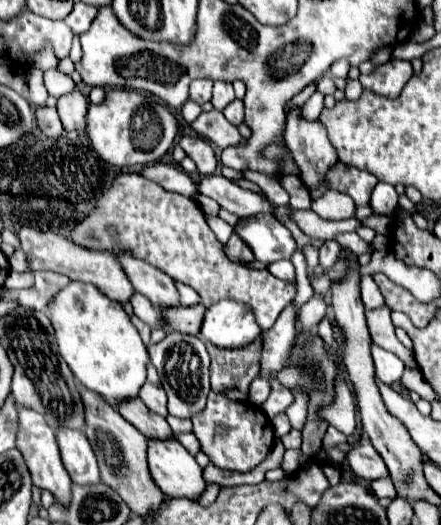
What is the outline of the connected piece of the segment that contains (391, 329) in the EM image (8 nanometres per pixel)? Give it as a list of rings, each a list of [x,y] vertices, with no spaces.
[[[381,306],[381,308],[375,308],[375,310],[367,310],[365,316],[367,316],[367,326],[369,326],[369,332],[371,332],[371,338],[373,338],[373,344],[397,354],[405,366],[409,368],[415,368],[415,358],[411,356],[411,350],[405,348],[397,336],[395,336],[395,326],[391,324],[391,310],[387,306]]]

